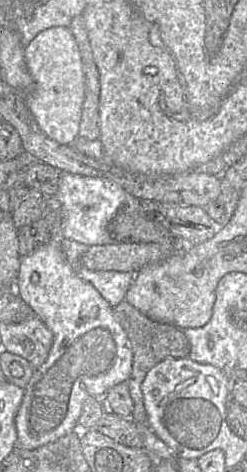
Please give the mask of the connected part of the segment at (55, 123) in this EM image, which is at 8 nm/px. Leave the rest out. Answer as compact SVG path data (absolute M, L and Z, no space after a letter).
M51 27L38 33L24 48L24 58L33 79L32 89L24 95L27 108L47 137L73 145L79 137L85 78L81 54L69 27Z

